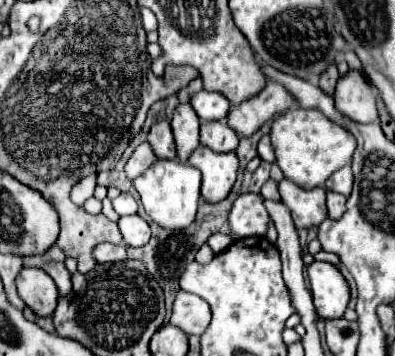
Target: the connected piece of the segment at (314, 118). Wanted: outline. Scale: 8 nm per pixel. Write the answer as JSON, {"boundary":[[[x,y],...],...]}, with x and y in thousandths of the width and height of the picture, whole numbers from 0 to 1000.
{"boundary":[[[742,301],[716,323],[701,323],[686,340],[681,385],[716,492],[767,531],[818,520],[823,503],[838,497],[853,475],[889,463],[889,441],[904,419],[899,385],[878,362],[828,334],[808,306]]]}

